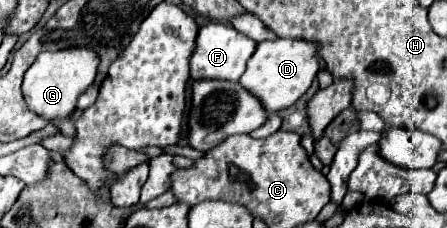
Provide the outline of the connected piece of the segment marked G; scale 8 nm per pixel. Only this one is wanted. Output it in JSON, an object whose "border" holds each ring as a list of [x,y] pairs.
{"border":[[[74,47],[74,49],[62,49],[62,51],[44,51],[36,57],[36,61],[30,65],[30,69],[24,75],[22,93],[32,113],[46,117],[48,121],[56,117],[66,117],[76,109],[78,95],[94,83],[94,77],[98,73],[98,55],[92,49],[86,47]]]}

